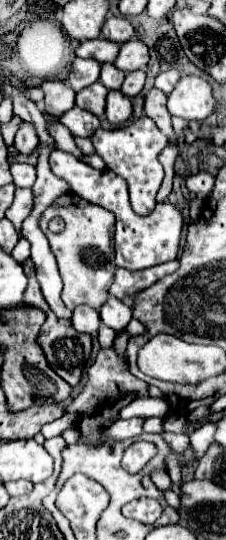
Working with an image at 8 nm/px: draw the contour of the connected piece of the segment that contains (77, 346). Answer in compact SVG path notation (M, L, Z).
M48 310L48 318L40 330L38 342L52 370L62 376L70 386L76 386L90 358L92 336L76 332L70 320L58 320Z

